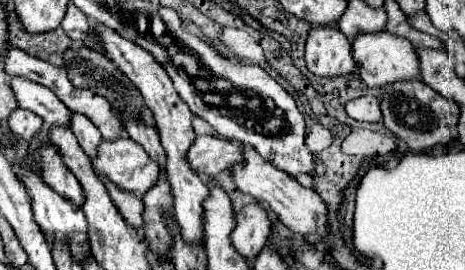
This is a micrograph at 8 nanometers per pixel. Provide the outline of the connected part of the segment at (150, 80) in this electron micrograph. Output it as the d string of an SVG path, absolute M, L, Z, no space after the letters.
M93 24L93 28L99 32L103 46L105 46L105 56L109 60L113 60L117 64L117 68L127 74L127 78L133 82L133 86L141 92L143 96L143 104L153 112L159 136L161 136L161 146L167 154L167 180L171 182L171 194L173 194L173 216L181 226L181 234L185 240L203 240L203 200L207 198L209 190L205 186L205 182L199 178L199 174L195 174L195 170L191 170L189 162L187 162L187 150L191 146L191 142L195 140L195 132L193 132L193 114L189 110L189 106L179 98L179 94L173 88L171 78L167 76L167 72L163 70L163 66L141 46L127 42L125 38L121 38L117 32L105 28L103 24Z

